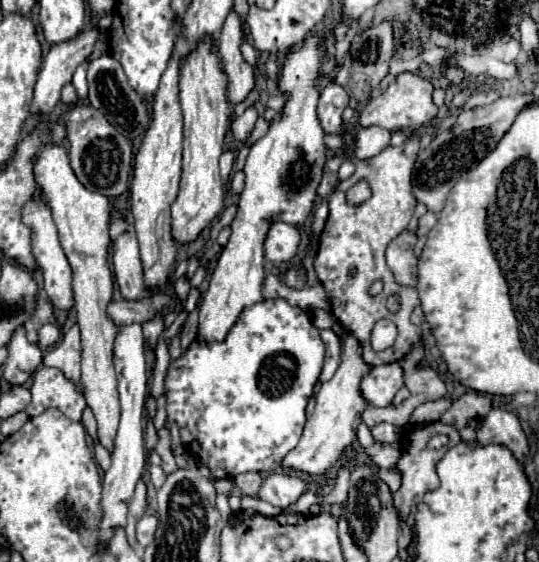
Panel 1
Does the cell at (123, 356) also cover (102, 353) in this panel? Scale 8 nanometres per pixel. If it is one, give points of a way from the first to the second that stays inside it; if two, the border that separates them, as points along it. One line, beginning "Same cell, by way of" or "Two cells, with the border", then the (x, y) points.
Two cells, with the border (116, 436), (119, 428), (119, 421), (121, 418), (119, 392), (117, 391), (117, 376), (113, 361), (114, 340), (116, 339), (118, 326)

